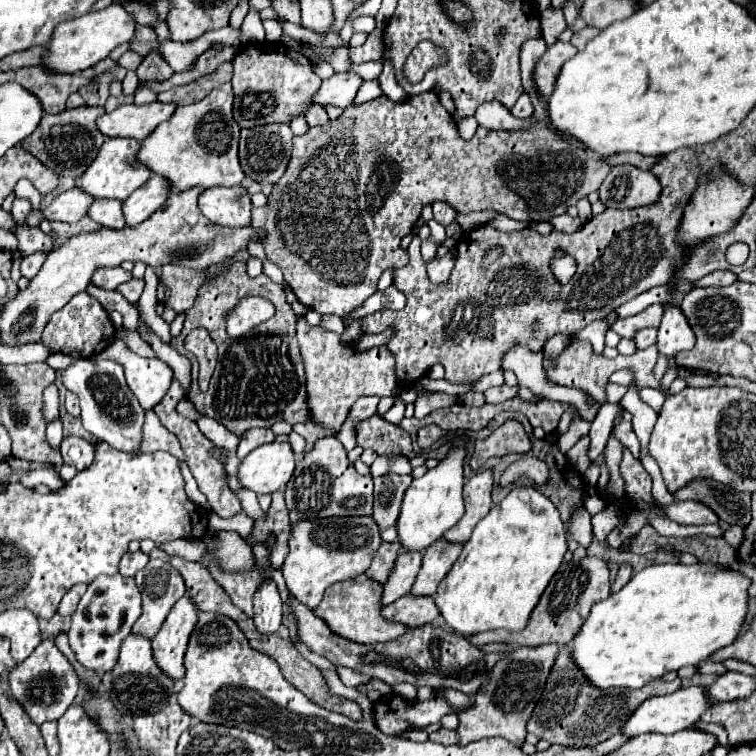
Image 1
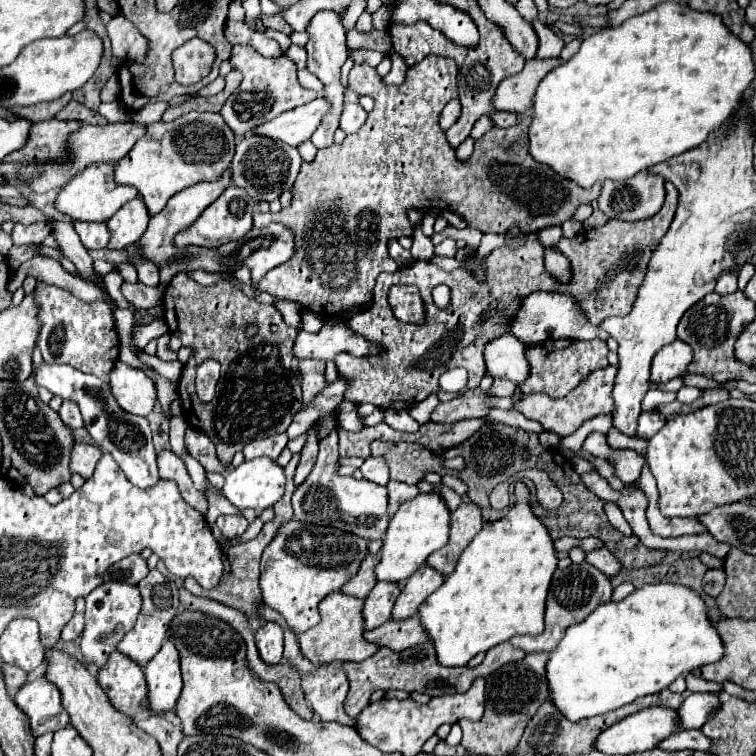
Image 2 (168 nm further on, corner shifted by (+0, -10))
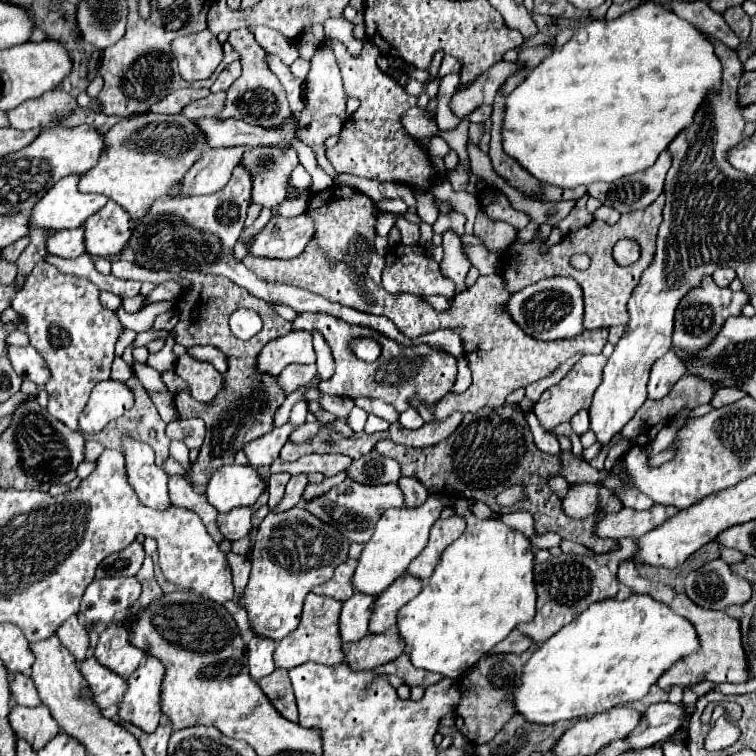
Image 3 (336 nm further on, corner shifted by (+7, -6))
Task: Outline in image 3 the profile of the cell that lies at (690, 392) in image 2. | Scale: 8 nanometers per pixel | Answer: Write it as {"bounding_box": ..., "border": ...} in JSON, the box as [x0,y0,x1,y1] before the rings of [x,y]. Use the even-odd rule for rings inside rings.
{"bounding_box":[710,388,746,408],"border":[[[719,388],[710,404],[714,408],[720,408],[722,406],[732,404],[744,396],[746,396],[746,393],[742,390],[738,390],[738,388]]]}

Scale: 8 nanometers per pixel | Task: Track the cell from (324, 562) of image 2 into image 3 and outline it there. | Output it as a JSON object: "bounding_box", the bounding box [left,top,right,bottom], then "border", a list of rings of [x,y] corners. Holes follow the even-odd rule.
{"bounding_box":[238,508,350,642],"border":[[[292,508],[292,510],[280,512],[280,514],[270,512],[258,526],[252,548],[250,580],[238,598],[238,604],[248,612],[248,622],[250,622],[250,628],[254,630],[254,634],[260,638],[264,636],[264,638],[272,638],[278,642],[284,636],[288,636],[290,632],[294,632],[294,628],[300,624],[300,612],[302,612],[306,594],[310,592],[312,586],[322,584],[324,580],[332,578],[334,568],[348,558],[348,548],[350,548],[350,542],[346,540],[346,536],[342,536],[340,532],[328,534],[328,532],[320,530],[318,518],[304,508]]]}

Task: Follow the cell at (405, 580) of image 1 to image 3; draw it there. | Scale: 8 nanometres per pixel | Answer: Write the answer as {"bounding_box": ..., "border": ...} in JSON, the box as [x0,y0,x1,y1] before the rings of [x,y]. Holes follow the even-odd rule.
{"bounding_box":[340,594,374,642],"border":[[[354,594],[342,604],[340,614],[340,638],[342,642],[358,642],[368,634],[368,616],[372,612],[374,596]]]}

